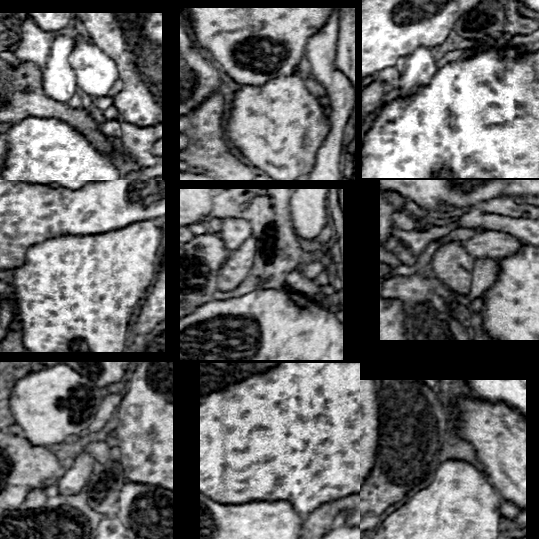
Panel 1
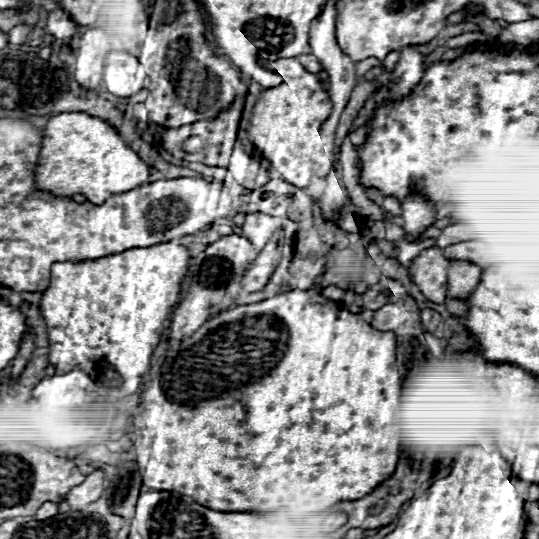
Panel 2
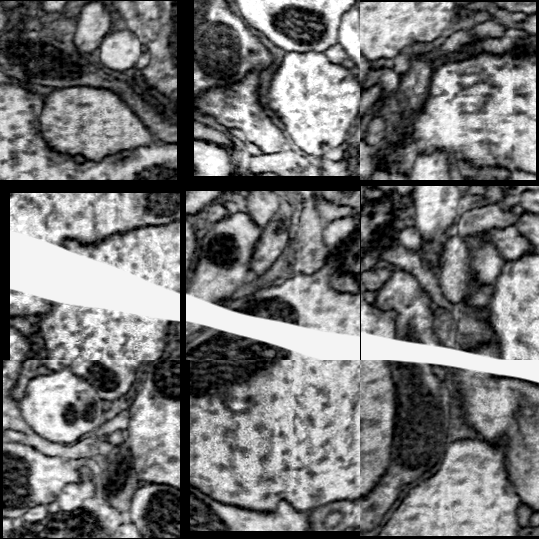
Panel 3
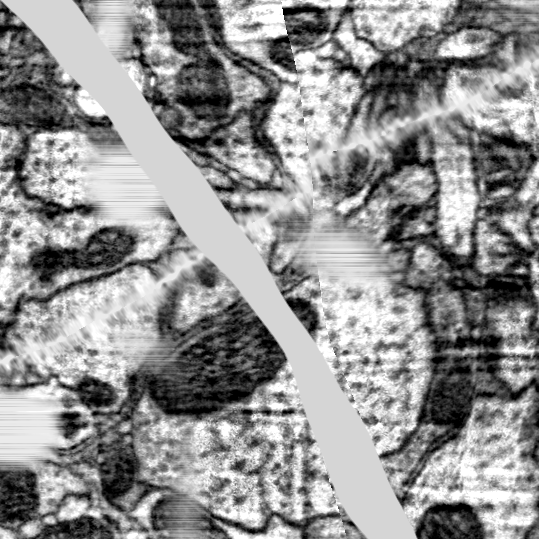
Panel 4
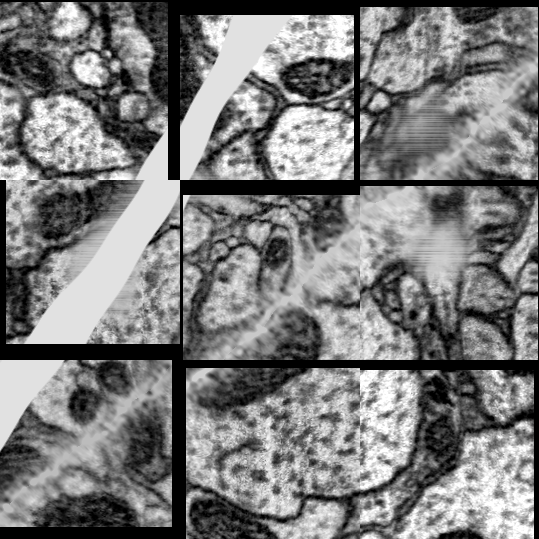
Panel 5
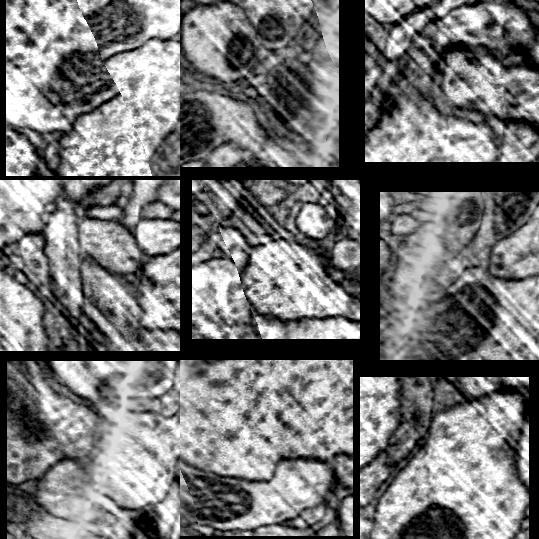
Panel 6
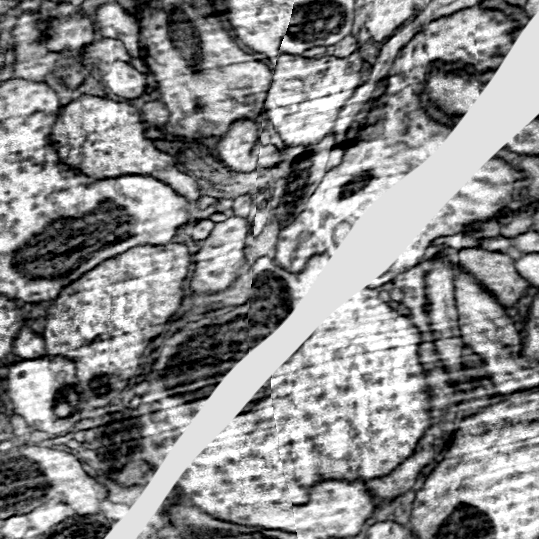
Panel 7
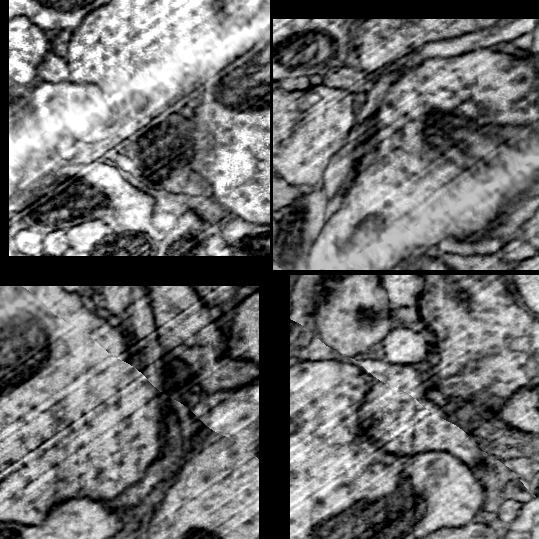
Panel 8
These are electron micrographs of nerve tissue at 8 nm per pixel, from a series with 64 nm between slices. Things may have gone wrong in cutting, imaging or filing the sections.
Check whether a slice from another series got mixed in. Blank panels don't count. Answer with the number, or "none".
none

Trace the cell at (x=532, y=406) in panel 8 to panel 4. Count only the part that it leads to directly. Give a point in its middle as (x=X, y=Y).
(x=236, y=147)

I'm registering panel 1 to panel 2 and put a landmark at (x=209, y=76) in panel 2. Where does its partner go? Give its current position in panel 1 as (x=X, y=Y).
(x=196, y=73)

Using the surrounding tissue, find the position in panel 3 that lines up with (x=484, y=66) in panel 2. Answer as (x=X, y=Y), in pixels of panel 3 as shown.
(x=495, y=56)

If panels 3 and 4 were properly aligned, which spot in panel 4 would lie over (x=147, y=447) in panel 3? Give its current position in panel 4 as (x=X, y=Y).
(x=147, y=456)

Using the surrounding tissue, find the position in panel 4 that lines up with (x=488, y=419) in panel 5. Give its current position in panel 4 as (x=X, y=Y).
(x=503, y=378)

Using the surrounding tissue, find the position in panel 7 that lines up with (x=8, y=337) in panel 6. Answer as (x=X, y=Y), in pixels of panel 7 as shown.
(x=381, y=365)

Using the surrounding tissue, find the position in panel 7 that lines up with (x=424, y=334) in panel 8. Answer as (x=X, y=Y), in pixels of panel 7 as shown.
(x=146, y=69)

